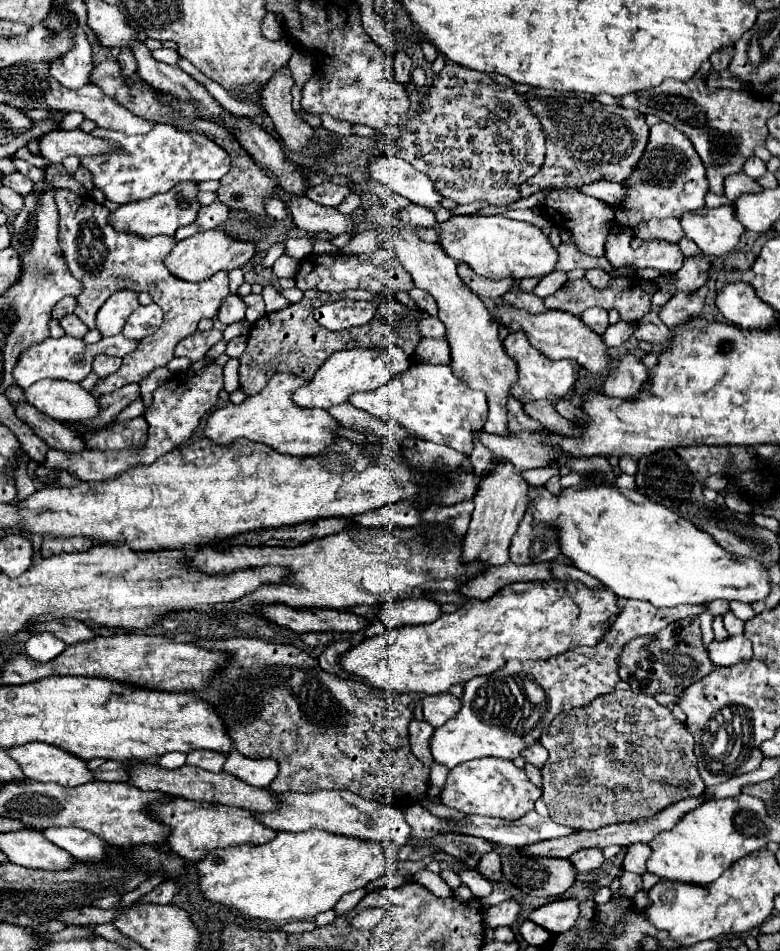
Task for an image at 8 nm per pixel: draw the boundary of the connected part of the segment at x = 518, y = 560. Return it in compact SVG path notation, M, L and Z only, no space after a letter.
M526 514L510 544L510 562L514 564L540 564L560 556L556 544L558 534L548 526L532 526L532 514Z

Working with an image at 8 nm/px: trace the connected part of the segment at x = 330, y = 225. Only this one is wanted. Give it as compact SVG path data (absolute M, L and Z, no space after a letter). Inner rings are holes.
M290 196L288 198L288 210L290 216L294 220L294 224L300 230L306 232L332 232L334 236L348 232L354 234L354 224L352 218L338 212L336 208L324 208L312 200L308 200L306 196Z

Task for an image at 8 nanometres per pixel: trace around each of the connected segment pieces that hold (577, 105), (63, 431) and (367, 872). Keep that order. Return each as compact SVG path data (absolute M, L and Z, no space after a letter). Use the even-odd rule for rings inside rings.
M530 96L528 104L542 122L548 138L548 152L540 172L520 186L522 198L528 198L540 190L582 188L584 184L598 180L624 182L632 174L632 168L636 168L640 162L648 142L648 126L644 122L644 114L620 106L604 106L596 100L578 96Z
M18 402L14 406L16 410L16 416L26 422L50 448L56 448L56 450L64 450L64 452L80 452L84 450L84 442L80 436L74 436L74 432L52 420L50 416L44 416L40 414L36 408L28 406L26 402Z
M308 830L308 832L300 832L300 834L288 834L288 832L276 832L274 840L266 842L266 844L240 844L236 848L218 848L218 850L212 850L206 854L204 860L200 860L196 864L198 868L198 874L200 874L200 890L202 894L212 900L212 902L220 902L220 904L226 904L226 906L234 906L238 908L240 912L252 916L252 918L262 918L262 920L314 920L316 914L320 912L326 912L326 910L332 910L336 906L336 902L340 900L342 894L346 892L352 892L352 890L358 890L358 888L364 888L368 882L380 878L386 874L388 870L388 864L390 864L390 858L378 844L372 844L372 840L352 840L348 836L340 836L340 834L330 834L330 832L322 832L322 830Z

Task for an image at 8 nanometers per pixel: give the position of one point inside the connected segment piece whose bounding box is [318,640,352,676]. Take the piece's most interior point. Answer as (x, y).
(329, 660)

